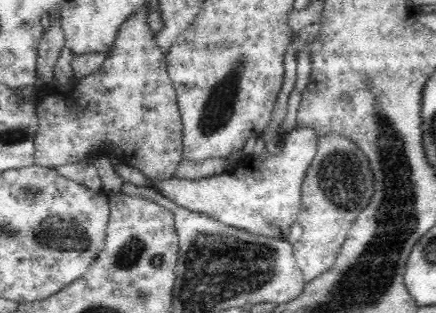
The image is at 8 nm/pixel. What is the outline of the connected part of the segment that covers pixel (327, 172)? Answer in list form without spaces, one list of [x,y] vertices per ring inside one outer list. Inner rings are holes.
[[[335,132],[319,137],[316,156],[301,188],[301,209],[297,220],[302,234],[293,244],[296,264],[304,273],[306,283],[332,268],[350,227],[370,204],[374,189],[374,174],[368,157],[352,139]]]

